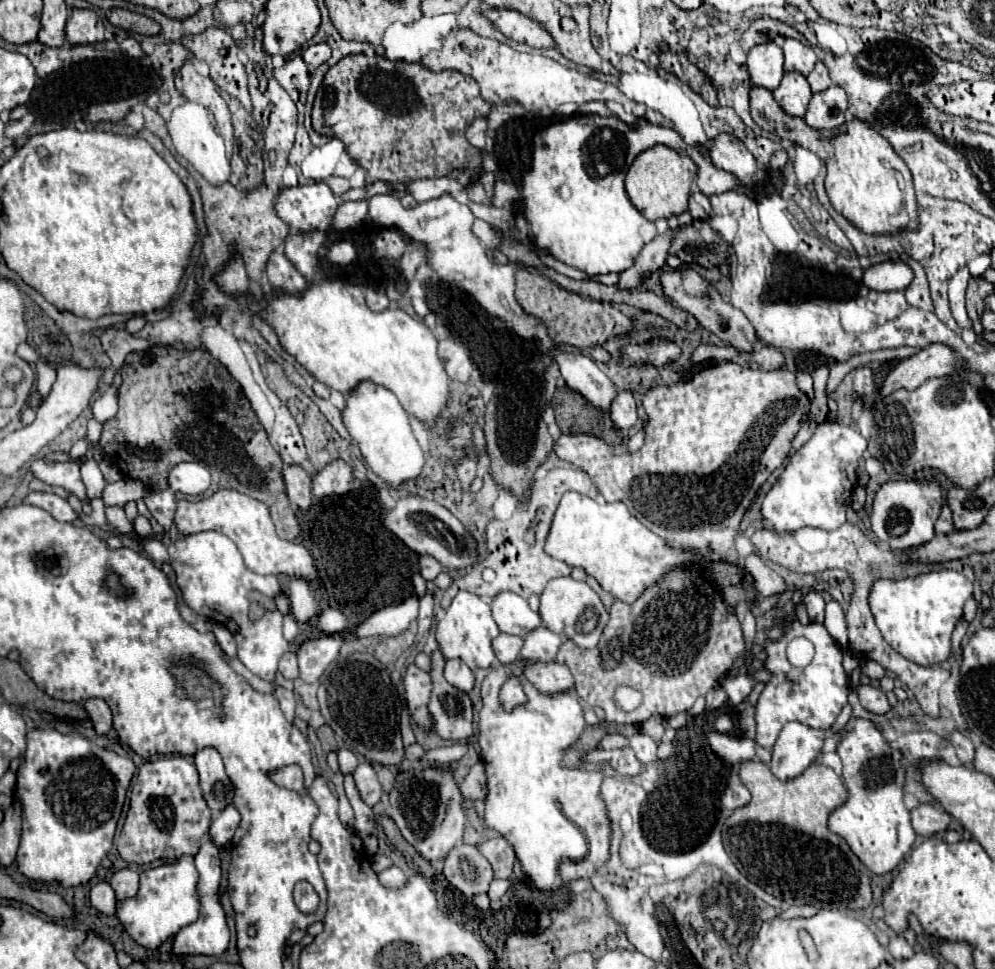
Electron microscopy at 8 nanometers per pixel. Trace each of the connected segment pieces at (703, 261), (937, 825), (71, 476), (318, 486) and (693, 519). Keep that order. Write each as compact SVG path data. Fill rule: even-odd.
M703 220L697 222L697 236L695 236L695 224L677 232L669 252L679 254L679 250L681 250L681 256L685 256L685 258L693 256L695 264L709 268L709 270L727 264L727 260L731 256L729 244L721 238L721 234L717 234Z
M919 804L917 808L911 810L911 822L917 834L921 836L935 836L935 834L943 834L943 830L947 830L951 816L935 804Z
M35 458L31 462L31 472L45 484L61 486L67 492L73 492L81 500L85 500L85 486L79 476L79 464L73 462L47 462L43 458Z
M335 460L327 464L323 470L319 470L313 476L313 496L331 496L331 494L345 494L353 488L353 474L351 466L343 460Z
M715 362L688 381L652 388L642 404L647 414L645 444L637 452L615 454L609 444L597 436L561 434L555 454L591 476L607 502L623 502L641 524L667 540L671 548L699 554L707 560L727 560L727 564L737 566L735 540L743 514L751 506L757 490L767 482L767 468L771 468L773 474L775 468L785 464L791 440L809 412L809 398L797 388L795 374L785 368L763 372L743 368L735 362ZM673 474L691 478L667 480L667 476Z

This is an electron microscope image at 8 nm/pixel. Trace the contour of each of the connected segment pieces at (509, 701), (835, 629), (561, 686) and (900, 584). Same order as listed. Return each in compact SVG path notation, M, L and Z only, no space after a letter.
M509 680L503 688L501 688L501 694L499 694L505 710L511 710L513 706L517 704L523 704L525 702L525 694L523 694L523 688L519 686L517 680Z
M831 600L827 602L827 608L825 608L825 628L827 632L835 638L835 642L845 650L847 648L847 622L845 622L845 612L843 608Z
M555 660L525 662L525 676L541 692L555 694L555 692L565 692L565 690L573 688L573 676L571 676L569 668L561 666Z
M933 570L901 580L877 578L869 592L869 608L877 628L895 652L919 666L933 666L951 656L951 632L971 594L973 584L959 570Z

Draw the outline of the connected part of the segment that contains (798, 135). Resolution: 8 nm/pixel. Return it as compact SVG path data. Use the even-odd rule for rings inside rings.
M751 88L751 116L755 124L767 132L775 132L779 138L795 142L815 152L827 166L825 188L833 208L843 214L851 224L867 234L897 232L901 228L917 228L917 202L913 190L911 170L903 158L893 150L887 138L867 124L867 120L851 118L837 128L837 134L825 134L807 126L803 118L789 116L773 100L771 90Z

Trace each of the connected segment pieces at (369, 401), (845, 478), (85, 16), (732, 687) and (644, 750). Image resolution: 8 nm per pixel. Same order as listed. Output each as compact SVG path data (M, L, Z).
M369 380L359 382L357 388L353 388L347 394L347 402L343 408L343 422L351 438L357 442L369 468L387 484L399 486L401 482L419 476L425 464L425 456L413 434L407 412L403 412L403 406L399 404L399 400L391 390Z
M821 422L803 448L789 458L777 484L767 492L761 506L765 522L771 522L771 528L779 534L795 532L803 526L839 528L845 522L847 496L853 490L857 462L865 448L867 440L853 426Z
M75 8L65 26L65 38L71 44L95 44L103 42L105 26L91 8Z
M747 674L747 676L725 678L725 680L721 682L721 688L727 692L727 696L729 696L731 704L733 704L733 706L737 706L737 704L739 704L739 702L743 702L743 700L745 700L745 696L751 692L751 688L753 688L753 680L751 680L751 676L749 676L749 674Z
M637 732L635 736L629 738L629 744L643 764L653 764L657 760L657 744L649 734Z

